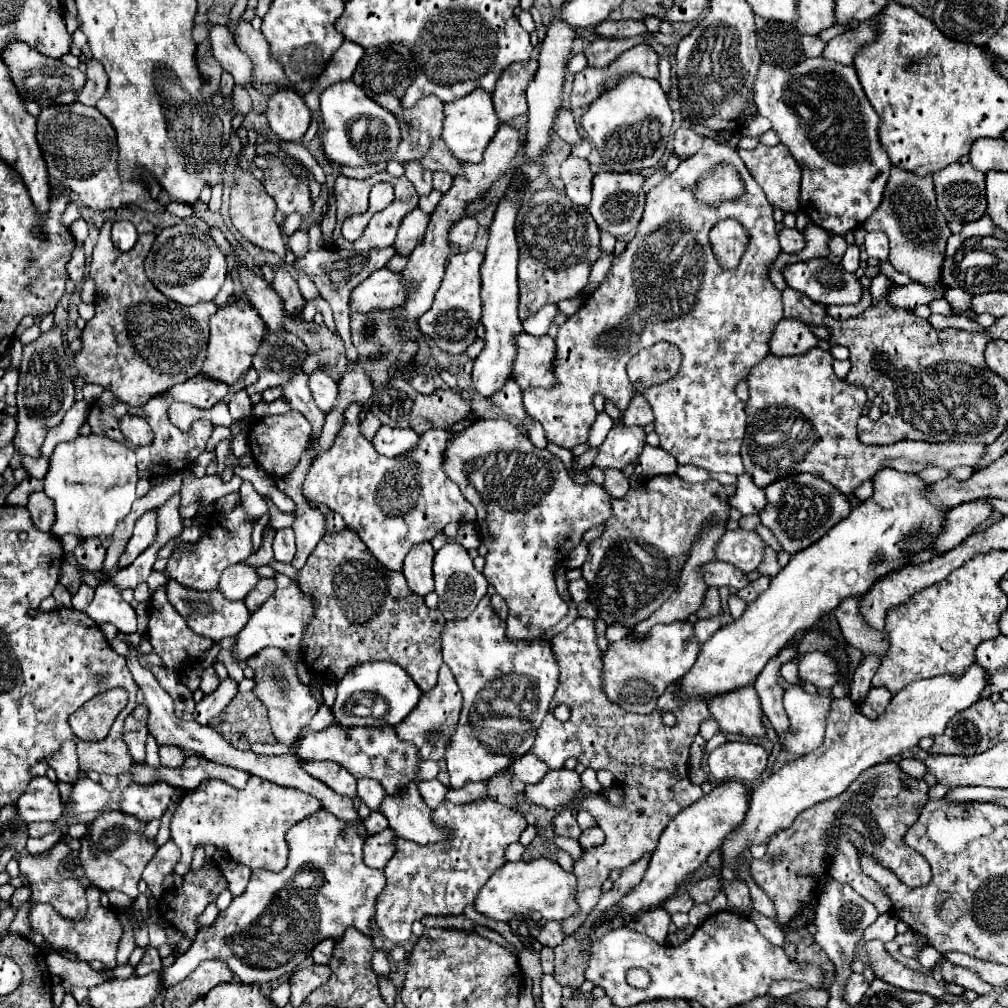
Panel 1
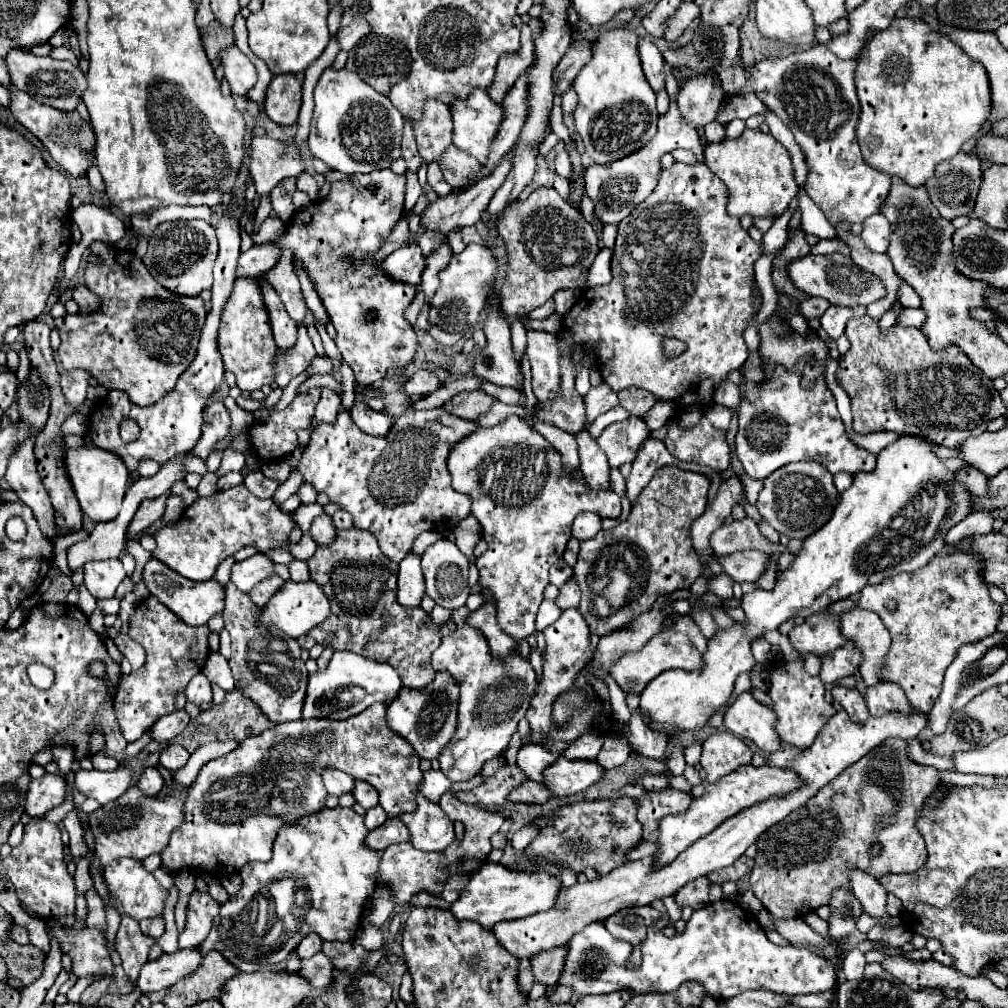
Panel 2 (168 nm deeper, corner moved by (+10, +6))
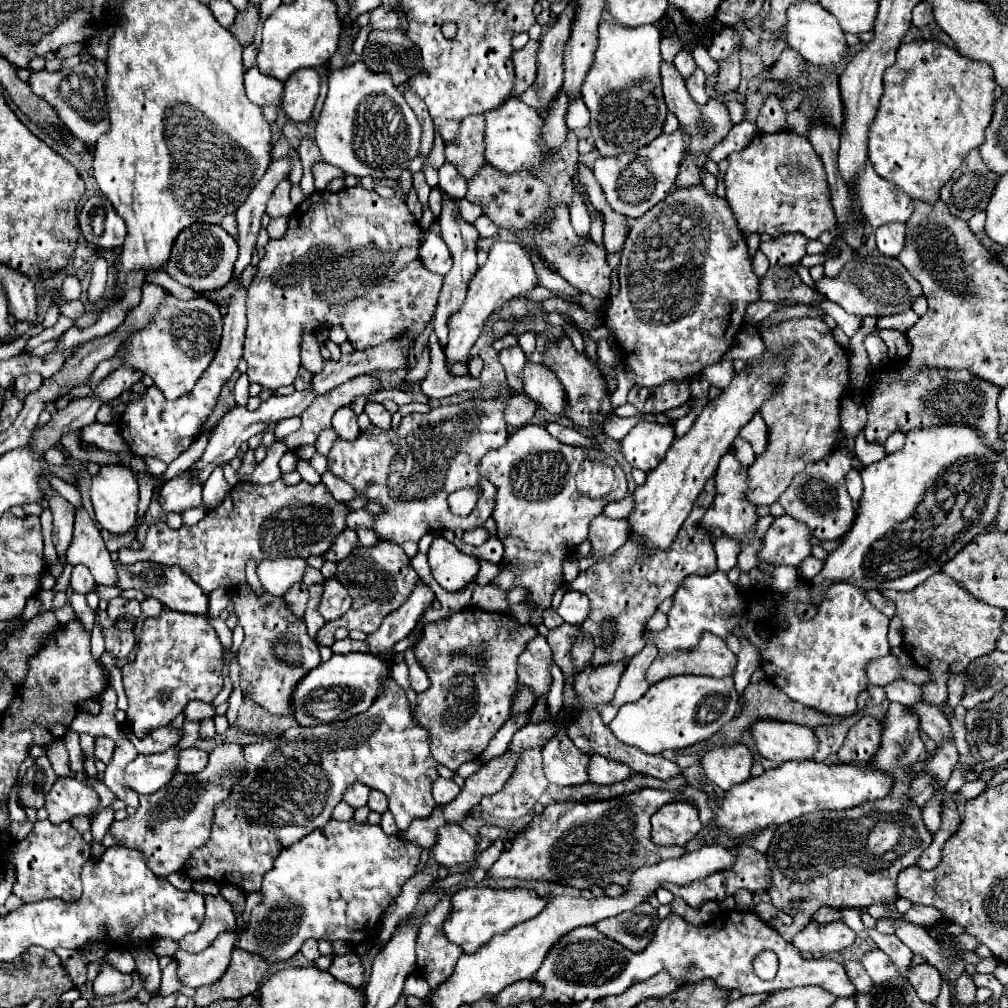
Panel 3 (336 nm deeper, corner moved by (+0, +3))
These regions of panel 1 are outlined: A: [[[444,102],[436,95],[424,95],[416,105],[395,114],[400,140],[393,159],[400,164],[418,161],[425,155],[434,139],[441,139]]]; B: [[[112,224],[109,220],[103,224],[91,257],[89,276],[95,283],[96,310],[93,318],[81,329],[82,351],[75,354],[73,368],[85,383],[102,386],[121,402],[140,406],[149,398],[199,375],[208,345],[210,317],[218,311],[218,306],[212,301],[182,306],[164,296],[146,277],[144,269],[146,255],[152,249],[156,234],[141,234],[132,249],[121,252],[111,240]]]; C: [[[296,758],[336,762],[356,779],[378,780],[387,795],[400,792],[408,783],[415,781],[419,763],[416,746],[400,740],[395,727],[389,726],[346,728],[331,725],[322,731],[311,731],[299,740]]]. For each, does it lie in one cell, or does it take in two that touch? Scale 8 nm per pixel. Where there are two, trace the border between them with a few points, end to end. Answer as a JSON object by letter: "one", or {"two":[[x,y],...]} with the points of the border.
{"A":"one","B":"one","C":"one"}

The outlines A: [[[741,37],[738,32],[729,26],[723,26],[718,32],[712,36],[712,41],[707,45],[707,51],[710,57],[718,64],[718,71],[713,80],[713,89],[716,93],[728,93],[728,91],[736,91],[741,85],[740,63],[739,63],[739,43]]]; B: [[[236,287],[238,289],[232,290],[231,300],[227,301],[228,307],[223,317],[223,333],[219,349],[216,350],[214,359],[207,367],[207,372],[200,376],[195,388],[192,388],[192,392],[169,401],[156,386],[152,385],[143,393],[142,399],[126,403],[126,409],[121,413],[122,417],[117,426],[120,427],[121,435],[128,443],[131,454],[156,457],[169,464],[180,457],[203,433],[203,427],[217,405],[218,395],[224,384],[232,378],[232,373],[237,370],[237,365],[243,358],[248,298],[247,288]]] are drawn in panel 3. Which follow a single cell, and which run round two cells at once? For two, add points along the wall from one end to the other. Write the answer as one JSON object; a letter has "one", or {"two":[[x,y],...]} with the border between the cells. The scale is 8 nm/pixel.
{"A":"one","B":"one"}

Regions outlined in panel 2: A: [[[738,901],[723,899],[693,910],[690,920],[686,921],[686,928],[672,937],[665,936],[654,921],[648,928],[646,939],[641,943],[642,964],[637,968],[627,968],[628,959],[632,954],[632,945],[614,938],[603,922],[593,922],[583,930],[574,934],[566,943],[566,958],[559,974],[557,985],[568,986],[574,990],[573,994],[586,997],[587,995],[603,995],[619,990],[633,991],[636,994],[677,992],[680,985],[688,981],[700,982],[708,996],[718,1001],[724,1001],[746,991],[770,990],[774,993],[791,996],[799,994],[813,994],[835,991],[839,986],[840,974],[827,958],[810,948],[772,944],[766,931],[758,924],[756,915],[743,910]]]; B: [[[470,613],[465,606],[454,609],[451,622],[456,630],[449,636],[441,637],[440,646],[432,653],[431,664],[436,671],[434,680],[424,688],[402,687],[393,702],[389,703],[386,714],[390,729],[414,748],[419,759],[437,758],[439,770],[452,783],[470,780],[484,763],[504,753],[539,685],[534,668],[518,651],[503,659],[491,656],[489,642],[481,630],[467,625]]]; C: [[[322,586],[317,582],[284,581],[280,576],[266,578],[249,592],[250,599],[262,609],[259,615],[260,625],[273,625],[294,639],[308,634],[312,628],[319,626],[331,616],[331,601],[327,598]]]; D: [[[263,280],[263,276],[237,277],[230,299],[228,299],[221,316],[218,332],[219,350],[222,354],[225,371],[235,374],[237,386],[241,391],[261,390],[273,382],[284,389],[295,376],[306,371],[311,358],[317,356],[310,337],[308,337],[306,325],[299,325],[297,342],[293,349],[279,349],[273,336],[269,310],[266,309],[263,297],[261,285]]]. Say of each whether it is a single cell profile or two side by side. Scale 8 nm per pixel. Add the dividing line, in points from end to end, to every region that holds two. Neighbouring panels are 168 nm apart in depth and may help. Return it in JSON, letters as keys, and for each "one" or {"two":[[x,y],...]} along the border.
{"A":"one","B":{"two":[[436,671],[446,670],[458,683],[459,689],[456,728],[438,758]]},"C":{"two":[[285,581],[274,595],[262,609]]},"D":{"two":[[279,349],[275,363],[275,381]]}}

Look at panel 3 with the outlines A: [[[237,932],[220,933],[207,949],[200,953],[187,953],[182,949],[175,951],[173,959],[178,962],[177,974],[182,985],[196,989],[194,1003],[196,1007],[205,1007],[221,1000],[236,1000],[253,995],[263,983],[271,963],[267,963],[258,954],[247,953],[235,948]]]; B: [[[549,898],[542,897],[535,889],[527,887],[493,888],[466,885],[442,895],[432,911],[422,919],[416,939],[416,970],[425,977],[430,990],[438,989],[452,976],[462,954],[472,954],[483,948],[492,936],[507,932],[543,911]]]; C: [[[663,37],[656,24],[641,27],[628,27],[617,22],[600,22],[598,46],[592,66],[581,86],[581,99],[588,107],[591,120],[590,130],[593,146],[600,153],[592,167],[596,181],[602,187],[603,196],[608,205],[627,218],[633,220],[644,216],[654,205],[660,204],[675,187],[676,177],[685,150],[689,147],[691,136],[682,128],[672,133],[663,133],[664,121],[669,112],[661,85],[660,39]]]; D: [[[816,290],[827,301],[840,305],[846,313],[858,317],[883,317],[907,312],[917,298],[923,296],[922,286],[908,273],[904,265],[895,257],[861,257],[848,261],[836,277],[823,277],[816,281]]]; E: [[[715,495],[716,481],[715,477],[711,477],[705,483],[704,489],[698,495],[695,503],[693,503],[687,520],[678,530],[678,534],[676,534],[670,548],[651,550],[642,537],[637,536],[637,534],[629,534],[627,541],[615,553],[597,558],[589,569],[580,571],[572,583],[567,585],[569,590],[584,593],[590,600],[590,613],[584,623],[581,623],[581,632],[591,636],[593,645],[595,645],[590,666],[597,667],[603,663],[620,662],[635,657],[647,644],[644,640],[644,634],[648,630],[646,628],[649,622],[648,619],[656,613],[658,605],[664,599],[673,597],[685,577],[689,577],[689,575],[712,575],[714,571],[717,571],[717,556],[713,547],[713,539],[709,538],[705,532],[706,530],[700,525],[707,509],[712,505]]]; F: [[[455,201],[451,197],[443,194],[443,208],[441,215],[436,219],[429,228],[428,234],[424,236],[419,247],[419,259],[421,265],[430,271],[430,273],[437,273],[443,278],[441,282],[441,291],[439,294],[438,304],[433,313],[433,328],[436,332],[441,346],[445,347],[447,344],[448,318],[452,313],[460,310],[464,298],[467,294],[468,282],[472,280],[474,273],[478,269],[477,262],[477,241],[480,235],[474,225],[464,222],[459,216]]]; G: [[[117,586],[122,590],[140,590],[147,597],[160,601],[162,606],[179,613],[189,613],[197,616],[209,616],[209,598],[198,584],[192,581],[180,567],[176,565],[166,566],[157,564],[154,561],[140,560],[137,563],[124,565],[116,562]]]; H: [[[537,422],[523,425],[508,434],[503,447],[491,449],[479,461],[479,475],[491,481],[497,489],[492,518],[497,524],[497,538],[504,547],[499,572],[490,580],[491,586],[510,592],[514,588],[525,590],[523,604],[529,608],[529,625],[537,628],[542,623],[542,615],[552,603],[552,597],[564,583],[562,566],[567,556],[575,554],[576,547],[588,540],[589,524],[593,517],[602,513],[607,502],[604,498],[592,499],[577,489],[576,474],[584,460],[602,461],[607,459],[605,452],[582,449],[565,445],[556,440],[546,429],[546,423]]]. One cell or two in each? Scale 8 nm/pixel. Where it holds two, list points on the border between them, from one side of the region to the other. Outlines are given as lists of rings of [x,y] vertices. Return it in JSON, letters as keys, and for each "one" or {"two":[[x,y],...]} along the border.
{"A":{"two":[[234,947],[223,974],[212,984],[200,986],[196,989]]},"B":{"two":[[452,893],[452,908],[443,922],[443,934],[464,953]]},"C":{"two":[[662,131],[653,140],[635,151],[621,152],[614,156],[600,156]]},"D":"one","E":"one","F":{"two":[[436,219],[439,226],[439,235],[446,245],[452,261],[451,266],[441,276]]},"G":"one","H":"one"}

